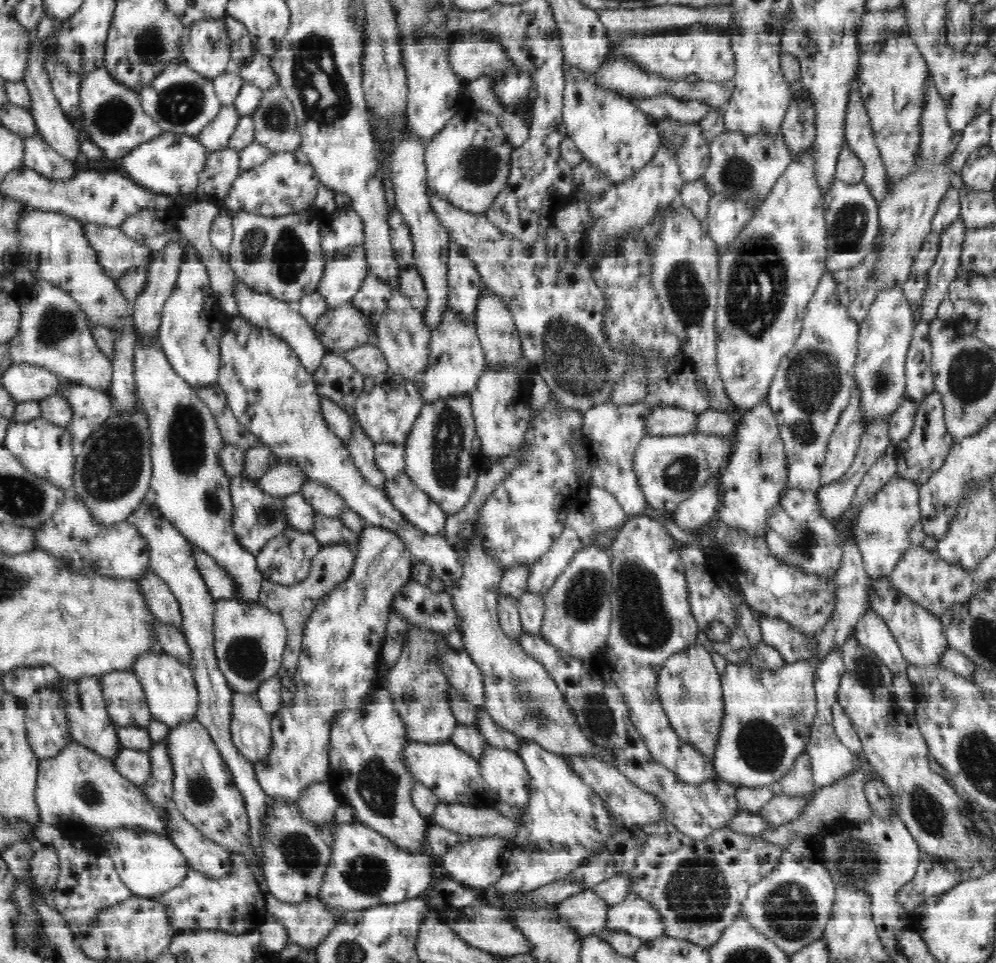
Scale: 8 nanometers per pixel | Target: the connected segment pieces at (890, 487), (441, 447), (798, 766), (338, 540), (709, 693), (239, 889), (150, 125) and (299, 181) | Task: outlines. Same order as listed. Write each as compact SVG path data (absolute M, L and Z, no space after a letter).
M897 474L876 492L866 506L862 506L855 524L855 541L863 556L869 581L892 578L892 570L899 565L898 560L912 546L923 544L927 534L923 531L921 518L919 485Z
M471 396L424 402L405 444L405 473L412 482L440 505L447 517L452 517L468 505L483 468L483 452L475 427Z
M805 751L792 764L791 770L783 777L779 777L772 785L775 796L788 796L789 798L807 797L814 794L818 788L813 781L810 755Z
M320 513L313 518L311 533L322 546L344 544L354 549L358 542L358 536L356 538L354 531L344 526L339 518L330 518Z
M699 644L688 646L688 649L668 658L665 666L658 672L656 682L664 713L678 739L707 757L711 766L724 717L722 682L711 654Z
M236 852L231 854L236 858L232 861L232 871L222 878L207 878L198 870L188 868L185 877L176 886L156 896L165 909L173 930L178 930L178 932L214 930L240 936L240 934L252 933L252 930L259 930L259 926L268 920L270 915L267 912L265 893L258 888L258 883L249 866L237 858Z
M102 66L85 74L81 78L80 97L82 97L82 120L76 125L83 139L90 139L94 145L102 149L108 160L118 160L151 139L163 134L162 128L144 113L139 94L117 80Z
M300 151L271 154L270 158L257 168L240 171L233 182L228 196L221 202L222 209L229 213L252 212L260 216L278 217L308 210L317 197L319 179L308 158Z

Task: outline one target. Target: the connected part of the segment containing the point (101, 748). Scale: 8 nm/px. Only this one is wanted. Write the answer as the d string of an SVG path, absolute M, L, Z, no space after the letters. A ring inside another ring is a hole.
M84 678L78 681L69 680L64 686L66 692L73 692L69 695L65 704L65 714L68 717L71 739L80 743L90 750L100 754L100 756L113 760L116 754L122 749L117 740L117 726L110 721L110 716L106 711L105 700L101 694L101 684L98 678Z

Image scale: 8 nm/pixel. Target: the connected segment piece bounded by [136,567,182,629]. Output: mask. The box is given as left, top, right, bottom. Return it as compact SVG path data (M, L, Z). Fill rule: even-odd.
M150 567L144 576L136 579L140 593L146 598L146 605L158 621L170 624L178 629L182 625L182 614L177 598L171 589L157 576Z

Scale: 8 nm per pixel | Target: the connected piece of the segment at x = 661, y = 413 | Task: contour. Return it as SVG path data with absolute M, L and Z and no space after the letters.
M671 407L654 408L645 420L648 436L680 436L692 432L697 413Z

